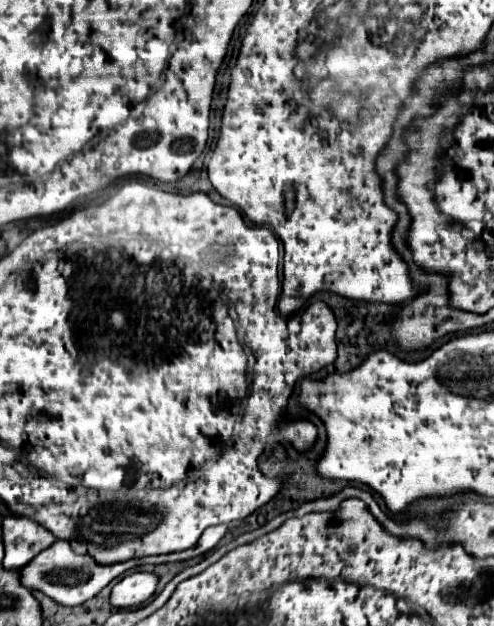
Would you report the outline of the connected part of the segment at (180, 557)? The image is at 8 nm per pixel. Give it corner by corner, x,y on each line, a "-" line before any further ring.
215,525
215,527
209,527
205,529
205,533
199,537
199,543
191,549
185,549
185,551
179,551
179,553
169,553
169,555
161,555
161,557
151,557
151,563
169,563
169,561
185,561
185,559
191,559
191,557
199,557
203,553
207,553
209,549
213,549
221,537
225,535
227,531
227,525

